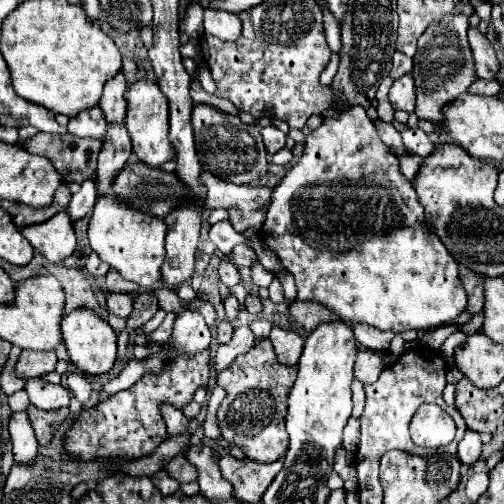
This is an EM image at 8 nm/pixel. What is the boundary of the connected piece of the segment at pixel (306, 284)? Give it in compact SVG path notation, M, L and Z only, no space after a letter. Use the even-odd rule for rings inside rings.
M350 106L346 110L340 110L336 116L324 116L322 124L308 132L306 142L304 142L304 154L298 160L298 164L294 164L286 176L280 180L280 184L274 188L272 192L272 202L270 208L266 212L266 224L260 230L260 238L264 240L264 244L268 248L272 248L276 252L276 256L280 258L280 262L284 264L284 268L294 276L296 280L296 288L298 288L298 300L316 300L320 304L324 304L326 308L330 308L336 316L340 316L346 322L364 322L370 324L378 330L392 330L392 332L404 332L404 330L430 330L448 322L454 322L468 306L468 298L466 298L466 290L460 282L458 276L458 264L454 260L454 256L450 256L450 252L446 250L446 246L438 240L436 234L432 234L426 226L424 226L424 208L422 204L418 204L416 198L416 190L414 186L406 180L406 176L400 172L400 162L398 156L380 140L374 122L368 118L366 110L362 106Z

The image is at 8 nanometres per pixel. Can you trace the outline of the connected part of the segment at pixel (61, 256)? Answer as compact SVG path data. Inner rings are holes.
M58 212L50 220L26 226L20 232L50 262L64 262L76 250L76 234L66 212Z

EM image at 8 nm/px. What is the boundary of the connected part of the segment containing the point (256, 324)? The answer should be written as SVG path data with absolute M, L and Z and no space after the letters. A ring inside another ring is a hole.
M255 320L250 326L256 339L258 340L268 338L272 327L273 325L265 320Z

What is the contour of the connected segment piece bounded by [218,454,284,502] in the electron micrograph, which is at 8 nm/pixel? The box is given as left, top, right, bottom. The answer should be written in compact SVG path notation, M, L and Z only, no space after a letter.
M222 454L218 462L222 476L234 486L234 494L244 502L260 502L274 476L282 470L282 462L258 464L252 460L236 460L234 456Z

